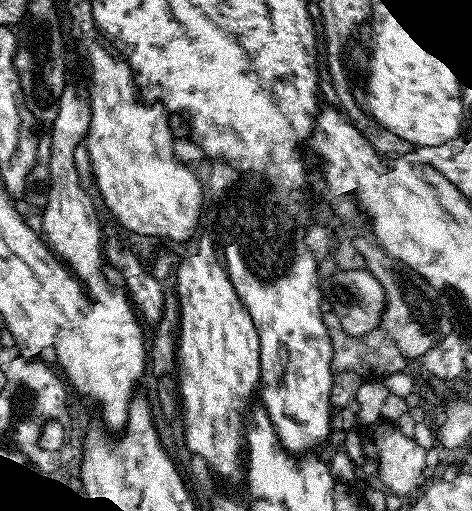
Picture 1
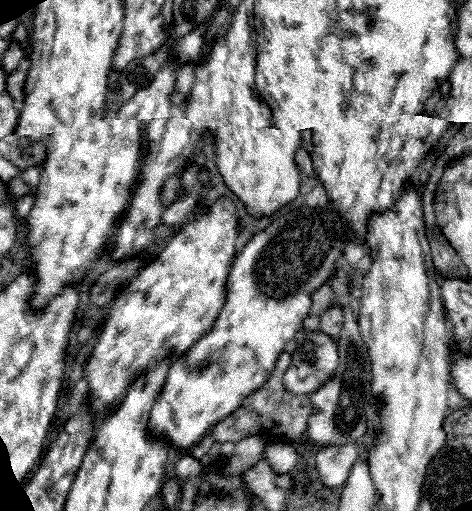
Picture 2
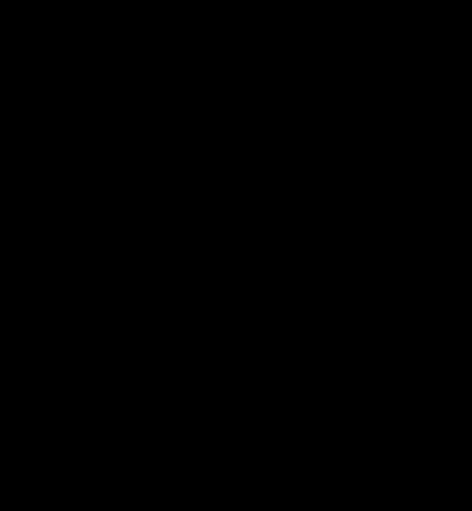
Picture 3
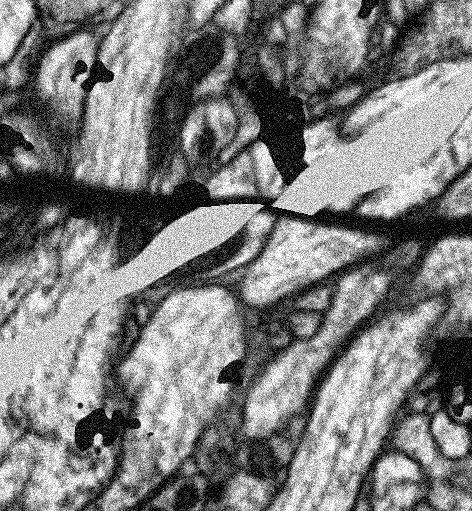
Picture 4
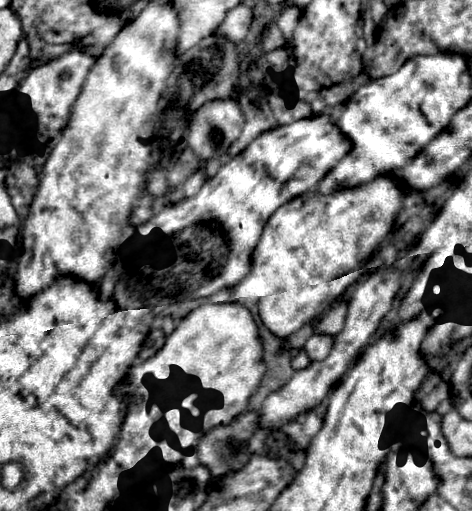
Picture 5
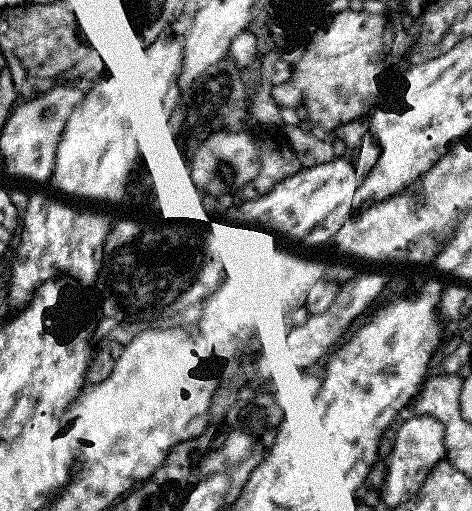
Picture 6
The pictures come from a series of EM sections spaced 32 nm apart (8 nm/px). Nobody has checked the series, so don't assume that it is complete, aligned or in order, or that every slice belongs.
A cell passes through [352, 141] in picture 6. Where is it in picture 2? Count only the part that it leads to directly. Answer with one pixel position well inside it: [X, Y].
[187, 467]

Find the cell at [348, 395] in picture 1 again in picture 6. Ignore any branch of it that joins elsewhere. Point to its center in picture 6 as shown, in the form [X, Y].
[312, 152]

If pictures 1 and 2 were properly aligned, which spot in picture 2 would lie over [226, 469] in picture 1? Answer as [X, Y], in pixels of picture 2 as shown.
[94, 408]

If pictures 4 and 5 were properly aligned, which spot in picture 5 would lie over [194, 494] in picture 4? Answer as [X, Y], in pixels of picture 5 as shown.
[194, 485]

